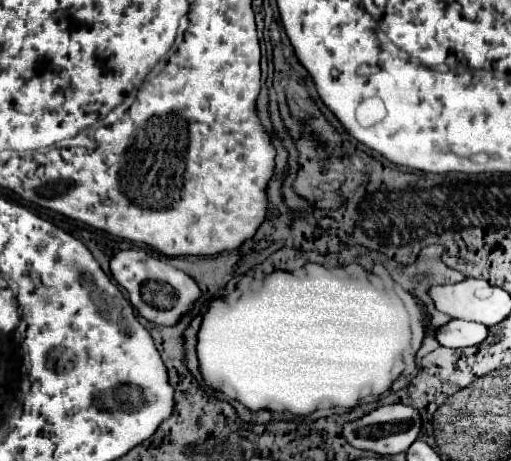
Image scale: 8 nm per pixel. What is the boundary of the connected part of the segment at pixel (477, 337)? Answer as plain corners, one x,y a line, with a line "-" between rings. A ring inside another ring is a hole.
451,320
443,328
437,330
437,340
441,346
447,348
467,348
477,346
489,336
489,328
477,322
465,322
465,320

